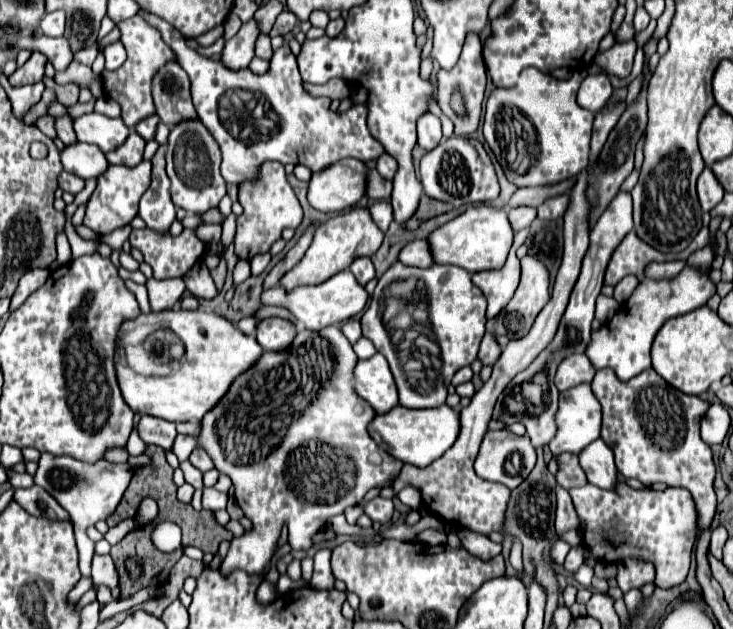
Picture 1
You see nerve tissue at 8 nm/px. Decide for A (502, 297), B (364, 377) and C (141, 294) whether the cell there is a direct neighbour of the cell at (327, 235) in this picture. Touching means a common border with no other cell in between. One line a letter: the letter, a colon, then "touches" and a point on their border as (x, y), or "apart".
A: apart
B: apart
C: apart

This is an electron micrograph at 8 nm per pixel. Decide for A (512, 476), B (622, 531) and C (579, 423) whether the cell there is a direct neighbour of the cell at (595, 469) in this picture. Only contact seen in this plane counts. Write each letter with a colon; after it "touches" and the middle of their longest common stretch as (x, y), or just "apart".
A: apart
B: touches (601, 487)
C: touches (587, 445)

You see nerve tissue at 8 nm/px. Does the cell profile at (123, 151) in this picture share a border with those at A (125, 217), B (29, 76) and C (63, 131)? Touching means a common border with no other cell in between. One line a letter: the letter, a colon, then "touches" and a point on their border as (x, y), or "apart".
A: touches (126, 165)
B: apart
C: apart

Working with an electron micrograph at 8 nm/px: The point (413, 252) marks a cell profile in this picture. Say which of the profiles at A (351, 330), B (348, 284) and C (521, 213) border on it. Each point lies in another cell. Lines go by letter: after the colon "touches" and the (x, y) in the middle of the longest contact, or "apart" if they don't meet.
A: apart
B: apart
C: apart

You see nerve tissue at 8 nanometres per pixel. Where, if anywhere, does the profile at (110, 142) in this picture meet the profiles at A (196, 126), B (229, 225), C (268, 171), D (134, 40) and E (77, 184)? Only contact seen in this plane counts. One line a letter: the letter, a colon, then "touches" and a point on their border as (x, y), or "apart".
A: apart
B: apart
C: apart
D: touches (126, 124)
E: apart

